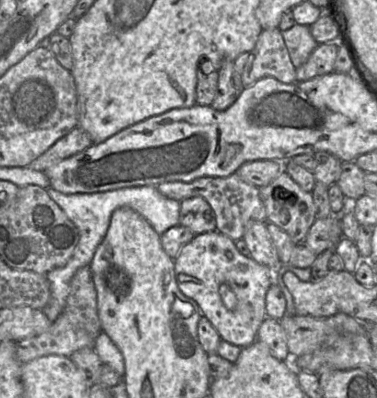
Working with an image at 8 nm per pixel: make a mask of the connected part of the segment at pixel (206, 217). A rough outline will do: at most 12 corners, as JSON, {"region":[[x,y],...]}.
{"region":[[180,201],[180,225],[195,235],[216,230],[210,204]]}

